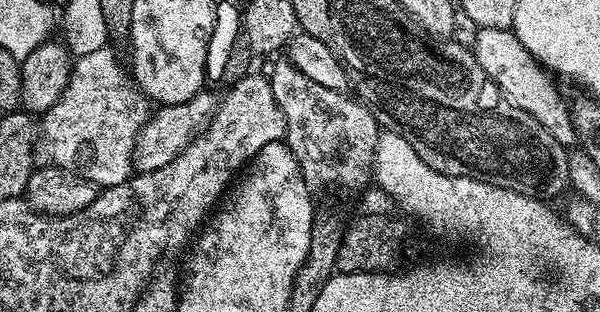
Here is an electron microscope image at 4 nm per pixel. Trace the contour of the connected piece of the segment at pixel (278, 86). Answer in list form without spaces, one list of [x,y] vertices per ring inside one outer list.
[[[281,62],[270,72],[270,79],[274,102],[284,115],[284,140],[298,162],[308,189],[316,194],[323,188],[363,189],[373,175],[372,159],[382,134],[368,107],[347,91],[318,86],[318,82],[304,78],[287,62]]]

